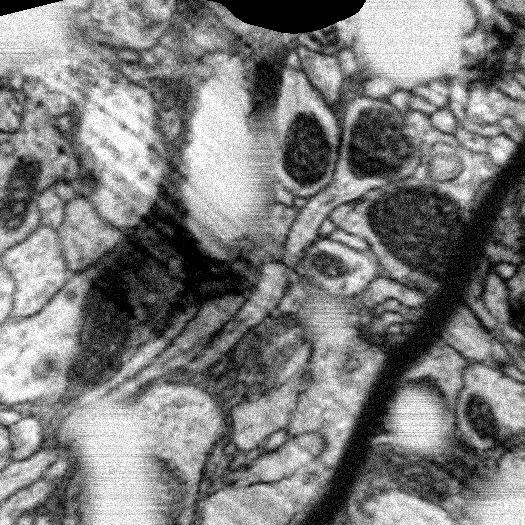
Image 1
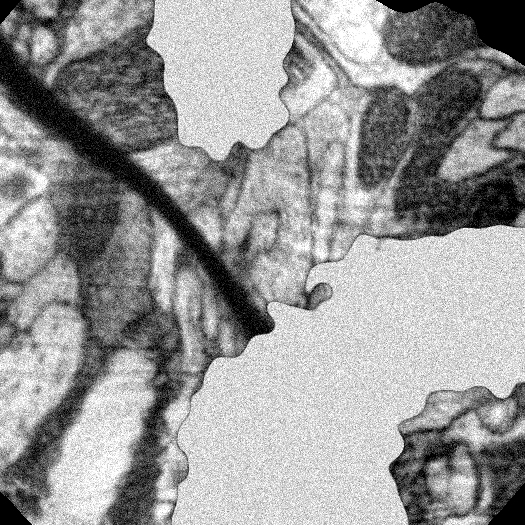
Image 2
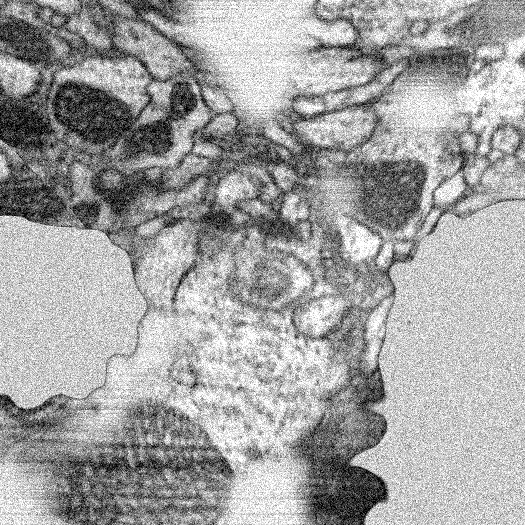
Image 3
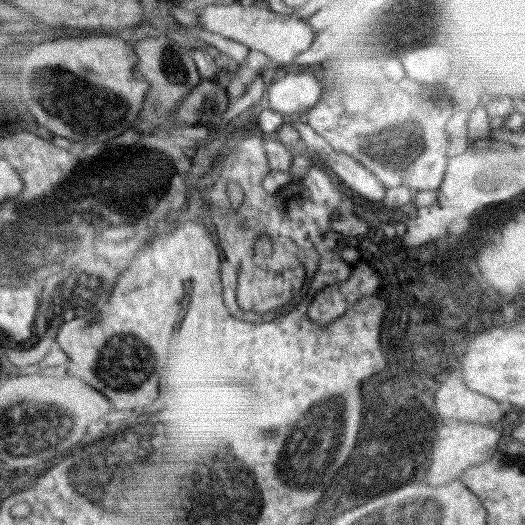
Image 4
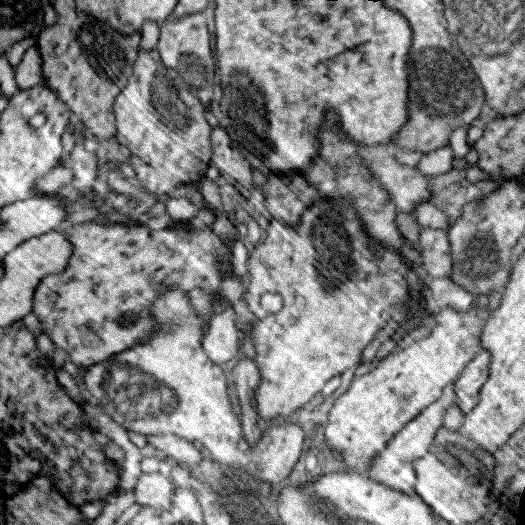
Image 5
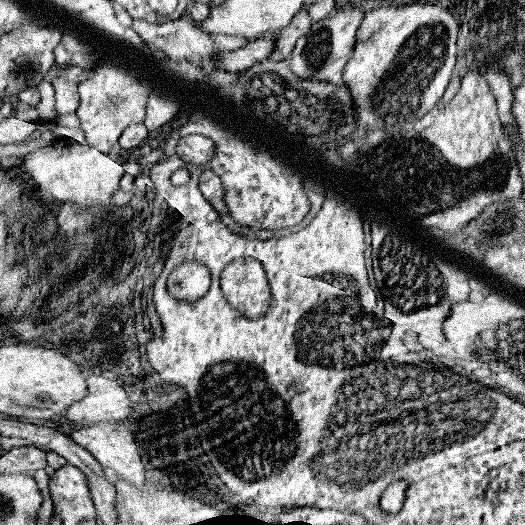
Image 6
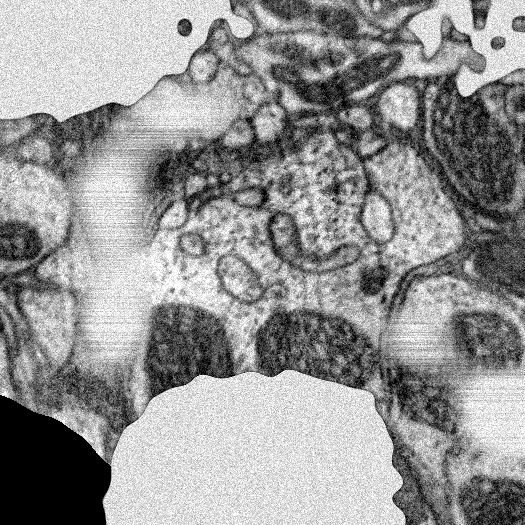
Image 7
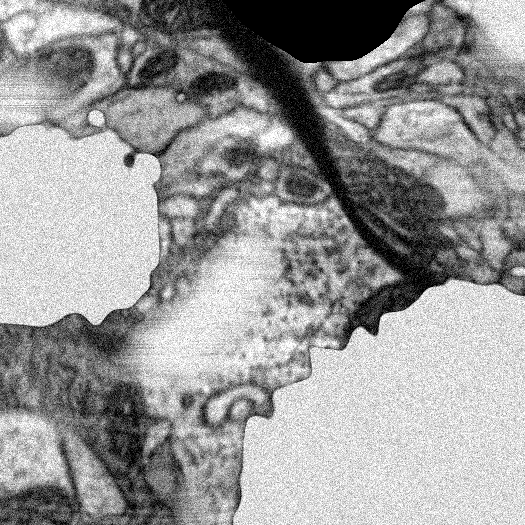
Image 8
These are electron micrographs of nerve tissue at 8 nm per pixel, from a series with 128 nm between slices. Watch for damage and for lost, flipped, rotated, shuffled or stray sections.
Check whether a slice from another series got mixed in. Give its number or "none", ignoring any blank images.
5

